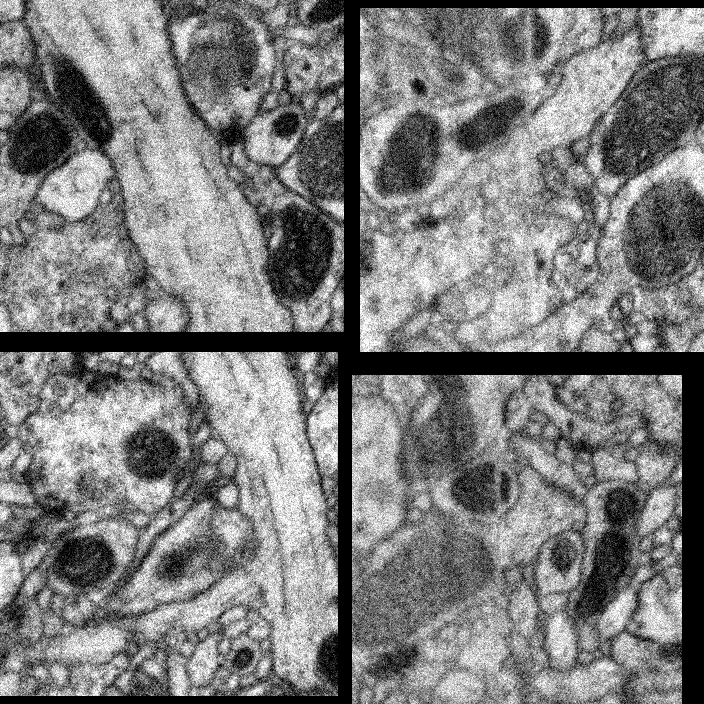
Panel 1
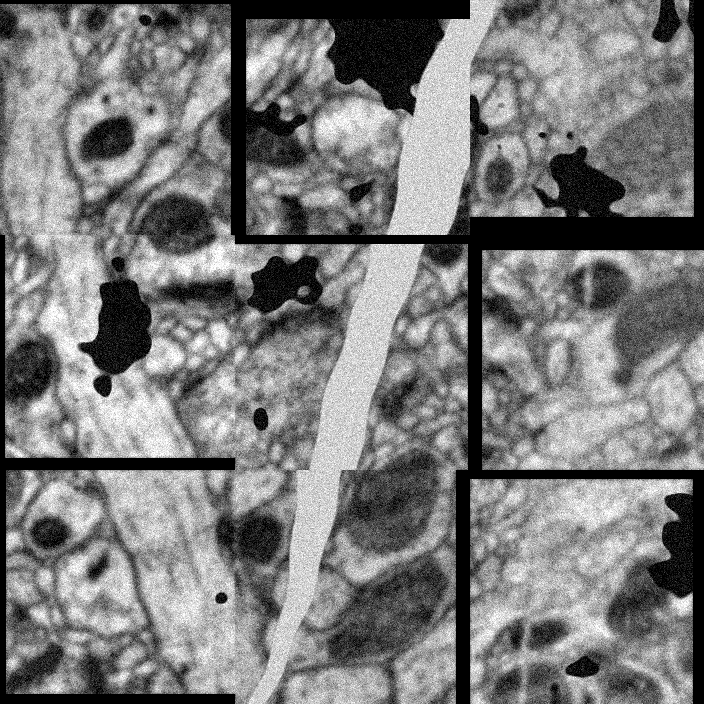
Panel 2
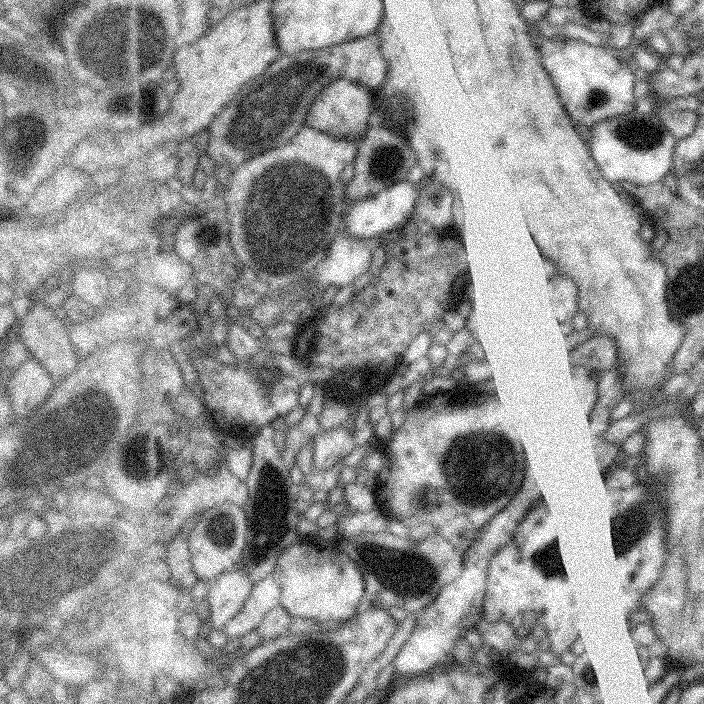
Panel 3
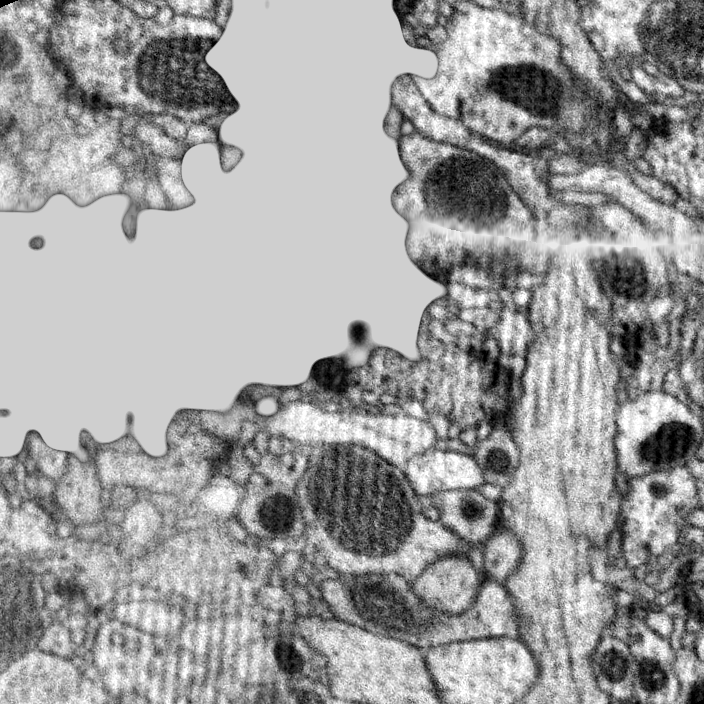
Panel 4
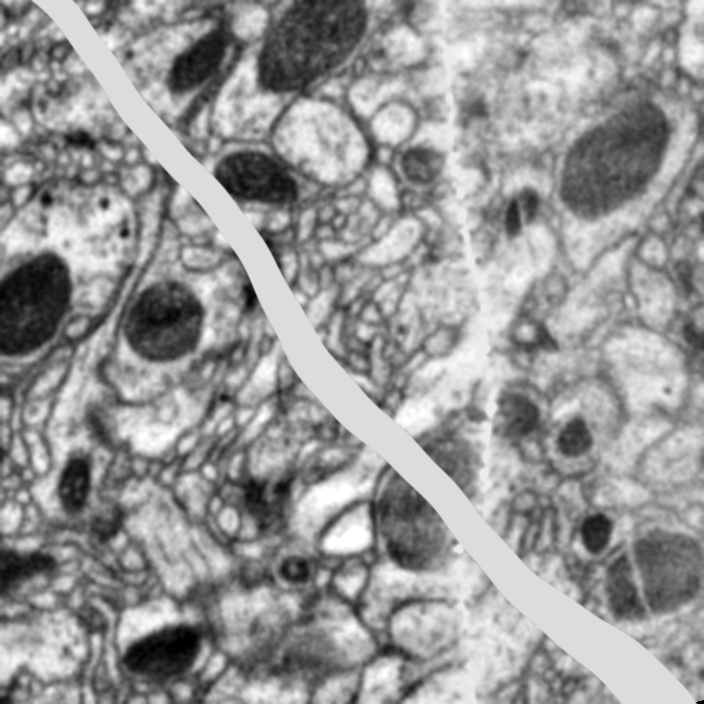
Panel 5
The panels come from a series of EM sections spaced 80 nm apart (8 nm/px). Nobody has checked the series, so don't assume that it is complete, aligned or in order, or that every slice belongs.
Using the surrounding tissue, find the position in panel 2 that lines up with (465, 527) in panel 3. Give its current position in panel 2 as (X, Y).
(197, 174)

